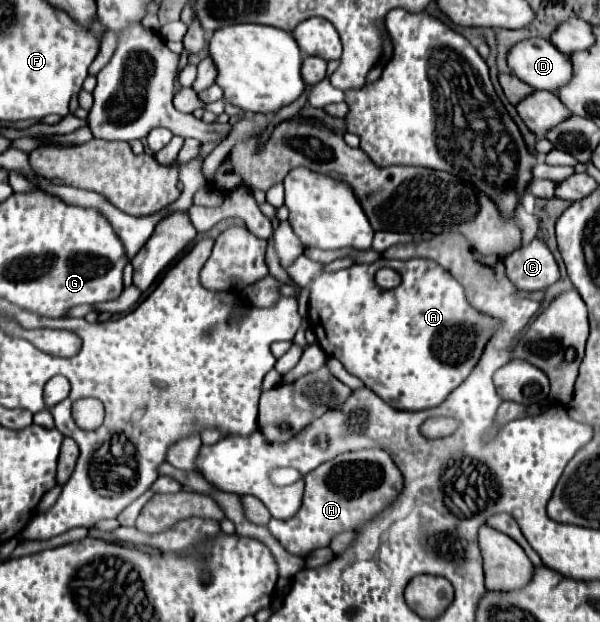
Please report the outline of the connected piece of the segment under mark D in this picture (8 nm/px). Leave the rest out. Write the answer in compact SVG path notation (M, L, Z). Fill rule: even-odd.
M540 38L516 44L508 54L508 64L520 80L546 92L558 92L574 76L570 56L562 54L552 42Z

